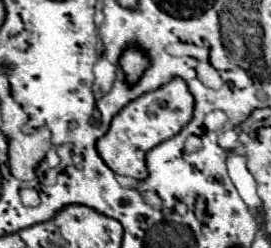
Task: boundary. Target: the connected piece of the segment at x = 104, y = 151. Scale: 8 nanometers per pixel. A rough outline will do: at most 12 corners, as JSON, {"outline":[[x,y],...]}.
{"outline":[[183,78],[131,100],[97,152],[123,176],[147,178],[145,154],[193,116]]}

